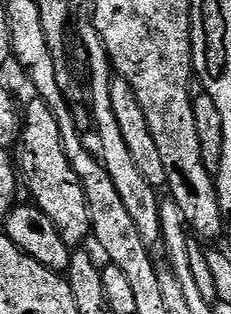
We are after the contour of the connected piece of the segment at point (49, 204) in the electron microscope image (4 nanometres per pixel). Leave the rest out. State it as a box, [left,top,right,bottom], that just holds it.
[19,98,93,248]

